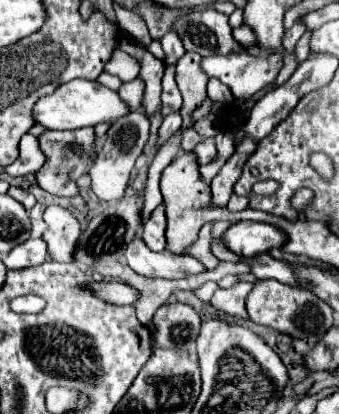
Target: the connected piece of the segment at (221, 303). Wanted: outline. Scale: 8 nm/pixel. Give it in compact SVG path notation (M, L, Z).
M238 282L238 284L234 284L234 286L228 288L228 290L218 288L218 290L214 292L214 296L212 296L210 302L212 302L218 310L222 310L222 312L226 312L226 314L230 314L230 316L248 318L248 312L246 312L244 302L246 302L246 296L250 294L250 290L252 290L252 284L248 284L248 282Z

